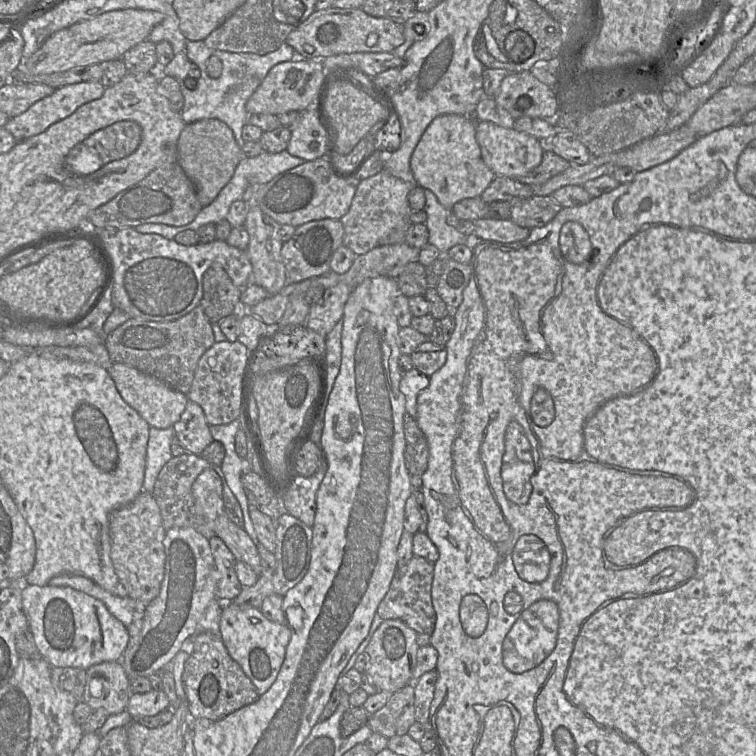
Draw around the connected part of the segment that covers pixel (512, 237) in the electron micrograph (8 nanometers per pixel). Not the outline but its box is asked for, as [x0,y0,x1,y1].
[475,217,530,243]

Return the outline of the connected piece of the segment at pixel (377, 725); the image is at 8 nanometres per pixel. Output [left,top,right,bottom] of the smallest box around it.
[367,684,415,739]

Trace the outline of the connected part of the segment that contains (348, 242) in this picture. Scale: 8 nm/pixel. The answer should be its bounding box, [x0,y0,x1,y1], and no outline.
[340,169,418,255]

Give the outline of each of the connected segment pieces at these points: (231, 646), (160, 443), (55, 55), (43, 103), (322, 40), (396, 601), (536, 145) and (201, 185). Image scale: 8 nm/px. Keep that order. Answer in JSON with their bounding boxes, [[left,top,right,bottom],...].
[[219,602,291,695],[143,427,175,492],[20,9,165,74],[5,81,105,141],[285,8,405,60],[377,556,436,634],[476,121,545,179],[177,119,244,207]]

